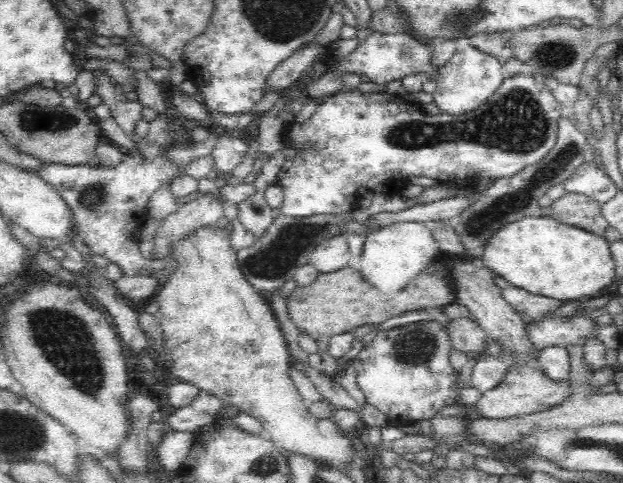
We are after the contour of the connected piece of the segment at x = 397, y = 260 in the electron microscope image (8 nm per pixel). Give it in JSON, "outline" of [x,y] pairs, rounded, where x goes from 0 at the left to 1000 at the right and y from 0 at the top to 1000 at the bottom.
{"outline":[[[642,458],[589,484],[581,526],[568,545],[596,590],[616,607],[632,607],[677,565],[697,540],[703,520],[703,505],[684,460]]]}

